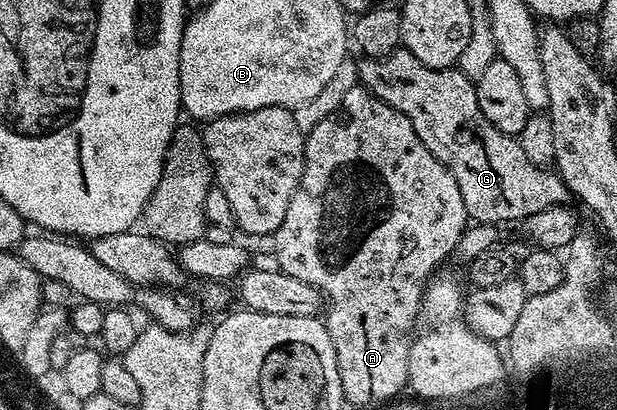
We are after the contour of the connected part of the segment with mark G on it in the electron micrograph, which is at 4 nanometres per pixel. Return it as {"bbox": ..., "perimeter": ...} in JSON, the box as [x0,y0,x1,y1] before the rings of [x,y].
{"bbox":[357,47,571,225],"perimeter":[[[405,47],[396,48],[385,56],[365,56],[357,68],[360,87],[367,89],[375,98],[379,98],[387,106],[399,110],[409,119],[415,134],[435,154],[435,158],[455,178],[459,186],[459,194],[463,194],[465,215],[470,221],[478,224],[507,225],[508,220],[524,222],[529,216],[538,214],[551,207],[568,205],[571,200],[569,187],[561,181],[556,171],[548,167],[533,164],[531,158],[523,152],[520,139],[500,132],[479,108],[477,85],[465,77],[456,67],[432,68]]]}

